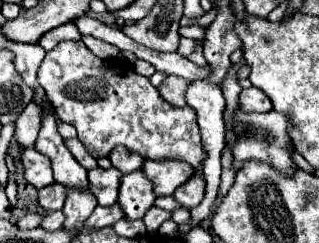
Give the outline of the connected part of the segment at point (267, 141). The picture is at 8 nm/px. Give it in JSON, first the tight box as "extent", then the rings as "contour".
{"extent":[225,108,297,174],"contour":[[[237,108],[235,116],[233,116],[233,128],[225,134],[225,144],[231,146],[231,154],[233,154],[233,168],[241,170],[247,160],[259,160],[259,162],[271,164],[271,168],[275,168],[283,174],[293,174],[297,170],[297,166],[291,160],[291,150],[295,148],[291,142],[291,136],[289,136],[291,124],[293,122],[287,120],[285,114],[279,114],[275,110],[247,114],[241,108]]]}

